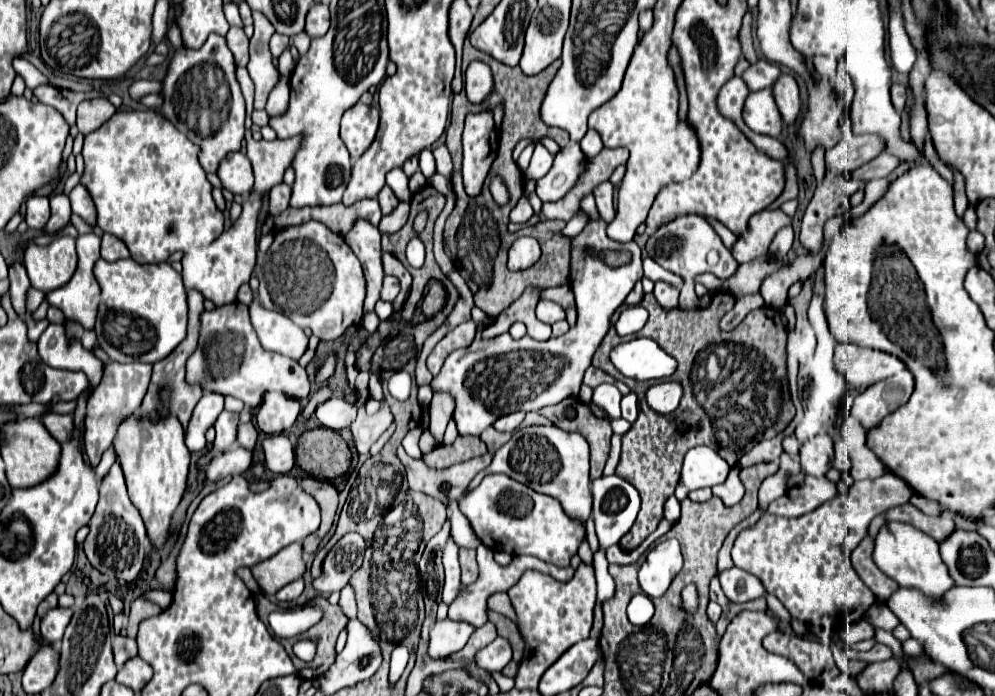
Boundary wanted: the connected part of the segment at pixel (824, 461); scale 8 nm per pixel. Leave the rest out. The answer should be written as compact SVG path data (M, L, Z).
M820 433L808 439L800 449L800 465L804 473L822 477L832 467L834 459L834 439L828 433Z

